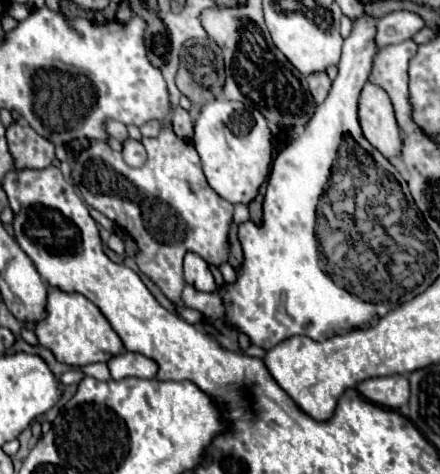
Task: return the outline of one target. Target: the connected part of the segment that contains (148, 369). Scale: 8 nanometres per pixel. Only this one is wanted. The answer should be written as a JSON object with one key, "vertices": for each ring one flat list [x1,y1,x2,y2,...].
{"vertices":[[124,351,108,361,108,369,110,369,112,379,126,379,126,377,152,379,152,377,156,377,158,365,140,353]]}

